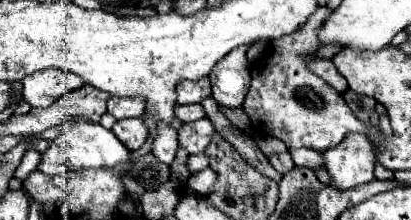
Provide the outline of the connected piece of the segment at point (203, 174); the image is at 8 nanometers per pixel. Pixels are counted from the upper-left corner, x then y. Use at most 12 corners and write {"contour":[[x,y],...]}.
{"contour":[[211,168],[191,174],[187,184],[197,194],[211,192],[215,172]]}

